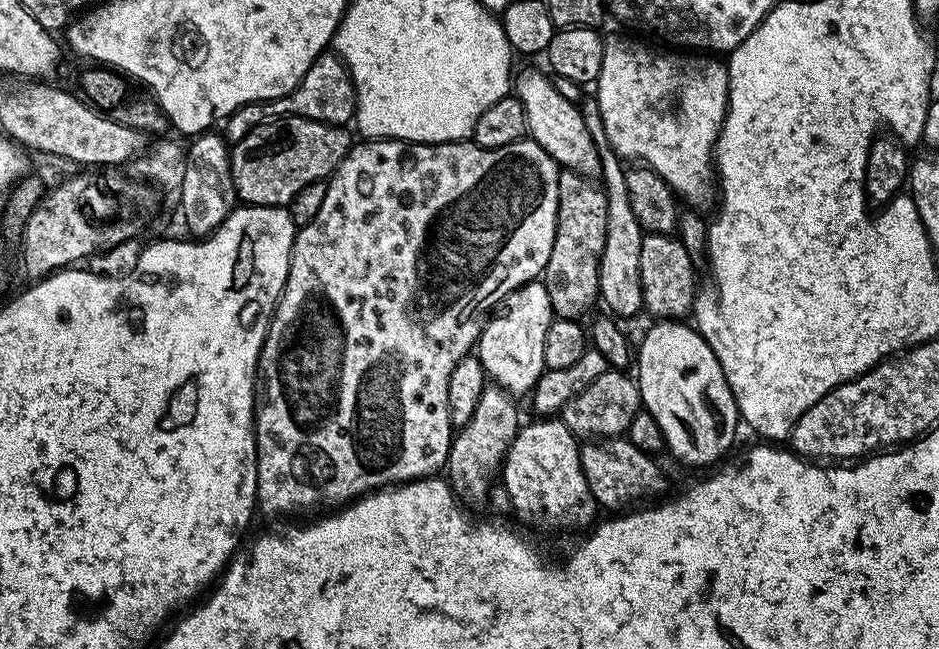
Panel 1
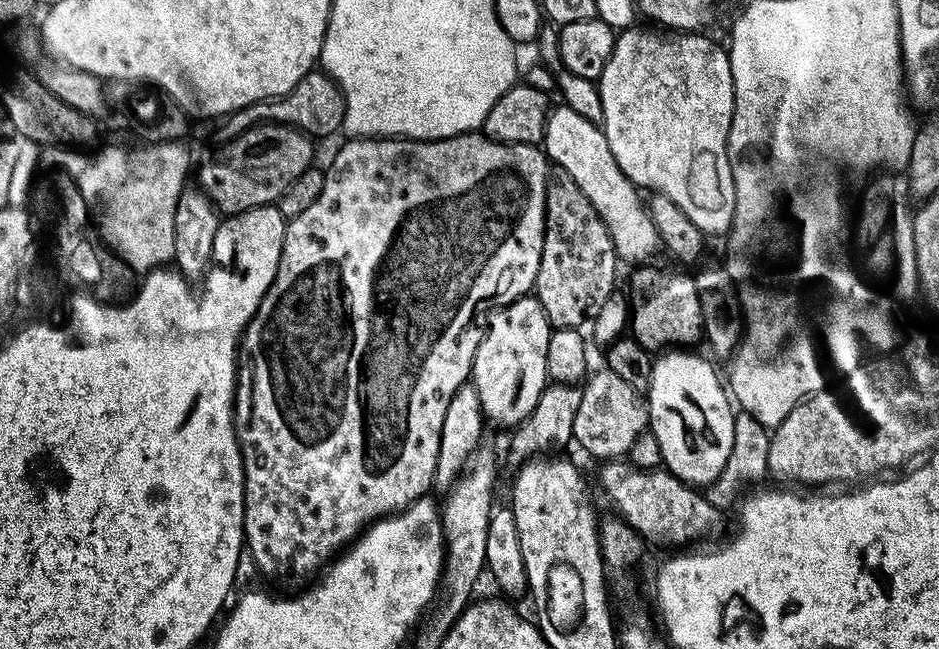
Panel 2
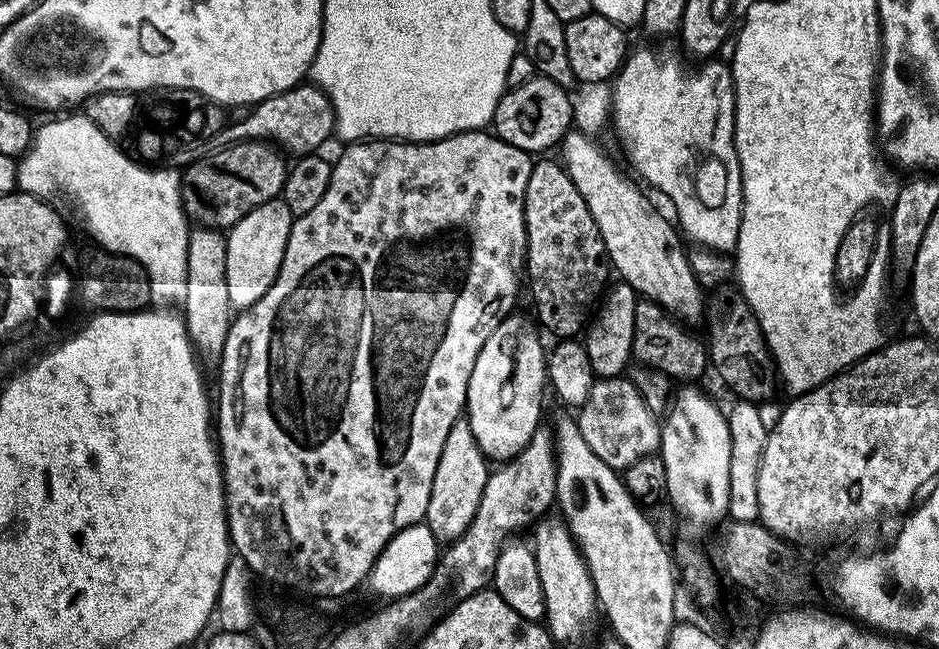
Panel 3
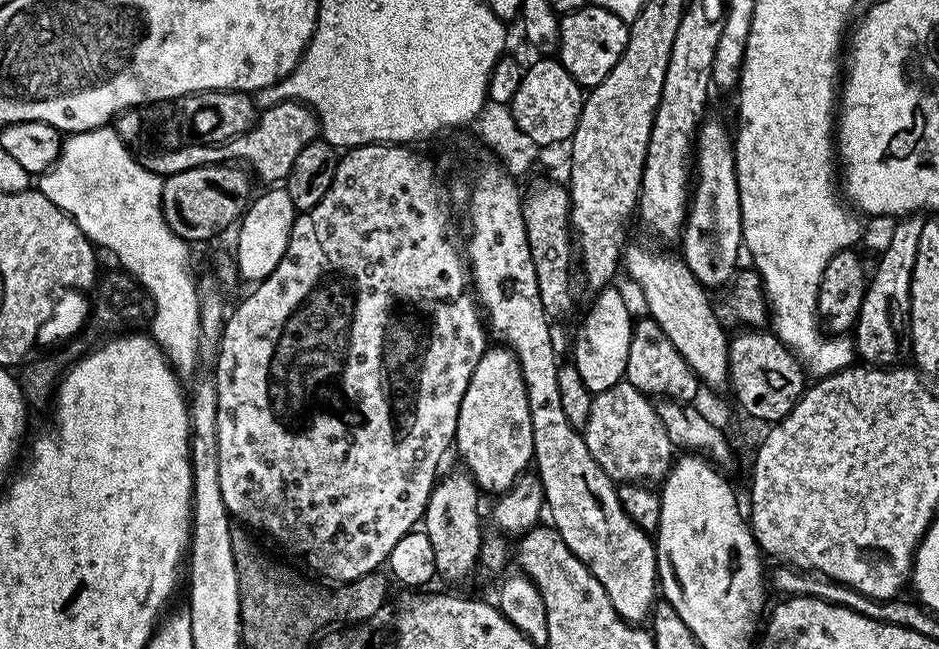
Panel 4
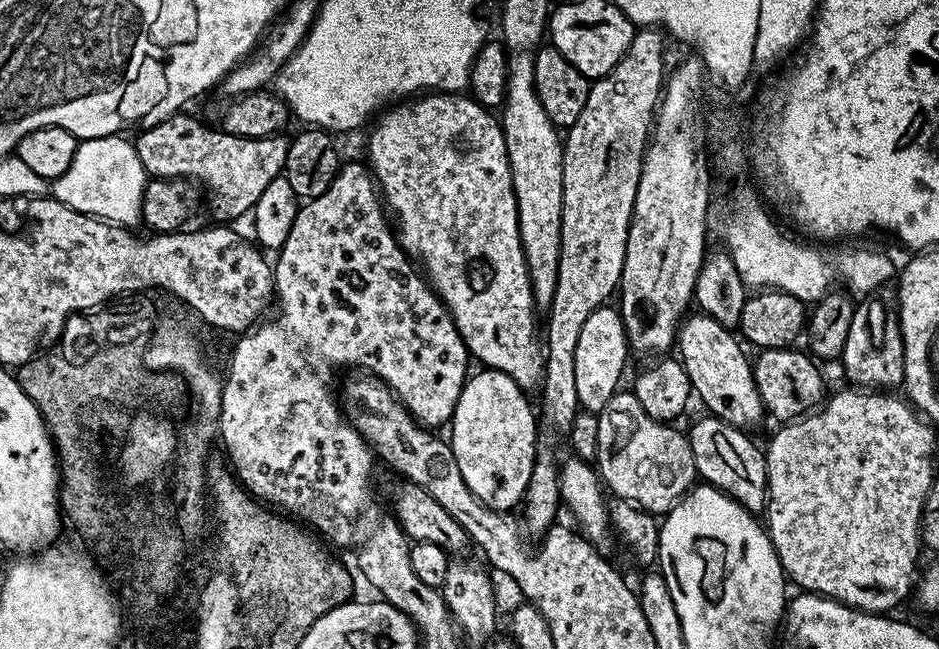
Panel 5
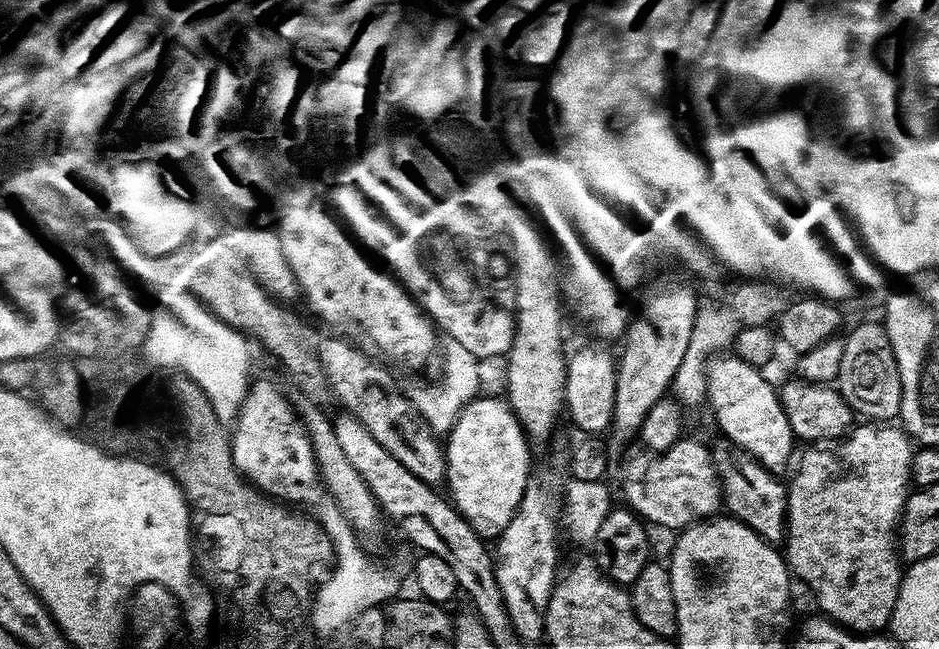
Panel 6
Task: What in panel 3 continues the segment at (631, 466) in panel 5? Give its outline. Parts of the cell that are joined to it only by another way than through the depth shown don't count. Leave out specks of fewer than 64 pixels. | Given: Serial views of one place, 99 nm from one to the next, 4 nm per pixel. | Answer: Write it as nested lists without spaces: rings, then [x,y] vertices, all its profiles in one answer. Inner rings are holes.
[[[623,375],[605,376],[593,383],[586,402],[578,410],[578,423],[590,450],[594,450],[594,454],[611,468],[623,470],[630,466],[630,462],[655,456],[660,451],[661,421]]]

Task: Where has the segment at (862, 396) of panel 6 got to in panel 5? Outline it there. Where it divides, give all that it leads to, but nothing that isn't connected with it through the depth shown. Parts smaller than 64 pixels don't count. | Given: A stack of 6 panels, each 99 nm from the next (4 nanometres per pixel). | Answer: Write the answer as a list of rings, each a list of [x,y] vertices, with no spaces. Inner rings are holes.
[[[885,286],[878,294],[873,294],[861,299],[856,304],[854,318],[850,322],[850,335],[846,338],[842,365],[844,364],[844,376],[849,380],[849,385],[860,390],[896,390],[904,383],[904,343],[902,342],[902,330],[900,329],[900,314],[898,300],[893,289]]]

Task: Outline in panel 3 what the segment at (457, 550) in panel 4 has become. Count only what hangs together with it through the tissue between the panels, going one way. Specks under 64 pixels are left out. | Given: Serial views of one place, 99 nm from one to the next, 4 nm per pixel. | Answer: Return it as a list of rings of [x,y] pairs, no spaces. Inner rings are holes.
[[[466,418],[456,420],[450,426],[450,434],[446,434],[442,458],[438,458],[438,470],[434,470],[434,486],[430,486],[426,523],[437,541],[460,539],[470,522],[474,522],[474,514],[478,514],[478,502],[482,502],[482,490],[486,490],[489,471],[490,461],[478,446],[478,438],[474,438],[470,422]]]

